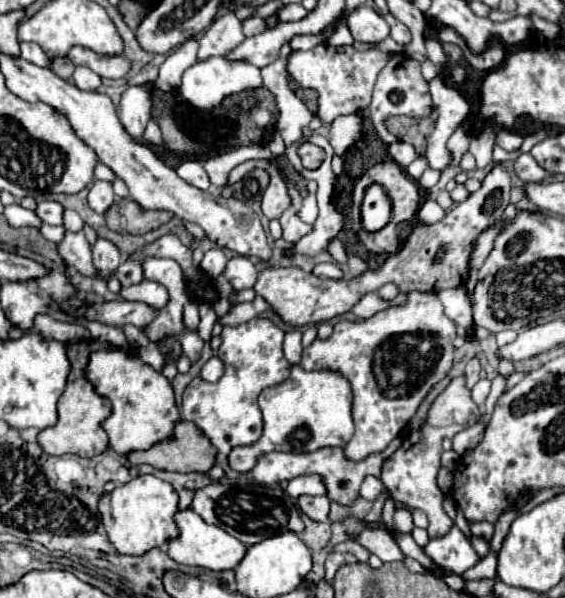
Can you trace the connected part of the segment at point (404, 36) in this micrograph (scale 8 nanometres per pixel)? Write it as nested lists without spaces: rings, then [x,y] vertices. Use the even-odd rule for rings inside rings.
[[[400,20],[388,22],[388,24],[390,24],[390,38],[394,38],[398,44],[408,44],[410,42],[410,30]]]

